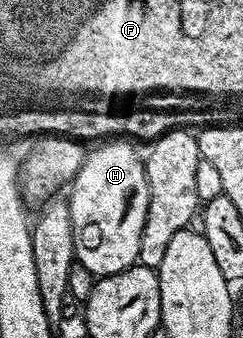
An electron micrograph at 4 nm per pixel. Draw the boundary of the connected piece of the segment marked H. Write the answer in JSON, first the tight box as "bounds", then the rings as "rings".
{"bounds":[67,142,149,276],"rings":[[[109,142],[106,146],[91,151],[90,154],[88,151],[77,173],[71,179],[73,191],[67,194],[77,253],[76,261],[81,262],[83,268],[87,268],[95,276],[118,274],[134,265],[139,256],[139,240],[143,240],[143,224],[147,220],[147,204],[149,203],[145,163],[142,155],[140,153],[137,155],[128,146],[130,143],[125,142]]]}

